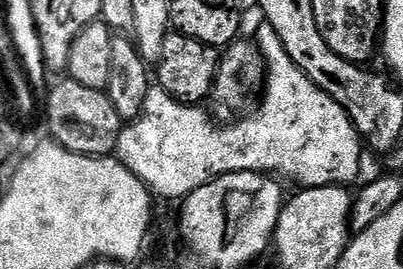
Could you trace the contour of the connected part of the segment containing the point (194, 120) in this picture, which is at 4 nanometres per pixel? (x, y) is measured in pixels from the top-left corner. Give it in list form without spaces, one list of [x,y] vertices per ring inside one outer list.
[[[261,24],[255,36],[255,43],[265,59],[265,78],[259,105],[248,116],[228,124],[218,124],[208,113],[205,115],[201,111],[200,105],[179,102],[161,86],[153,84],[147,92],[141,115],[122,125],[115,151],[116,157],[158,199],[184,200],[191,192],[195,192],[195,188],[203,188],[203,184],[235,172],[255,172],[280,176],[282,179],[290,178],[291,181],[298,182],[296,185],[301,188],[348,187],[356,183],[363,139],[354,128],[347,112],[335,99],[327,96],[327,92],[323,92],[319,84],[312,82],[301,71],[299,64],[291,60],[291,56],[287,56],[287,48],[283,48],[283,40],[279,40],[279,32],[275,32],[275,28]]]

